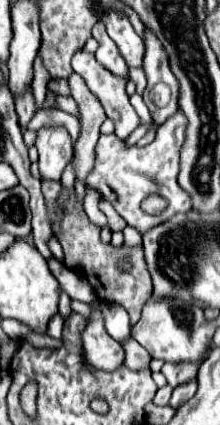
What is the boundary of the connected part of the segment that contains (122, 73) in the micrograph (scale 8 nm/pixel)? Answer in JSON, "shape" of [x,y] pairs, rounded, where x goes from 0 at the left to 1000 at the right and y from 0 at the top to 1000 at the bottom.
{"shape":[[[436,52],[418,85],[455,99],[455,108],[436,118],[436,141],[509,174],[527,174],[545,184],[582,184],[582,155],[573,155],[564,136],[545,136],[545,122],[527,118],[527,104],[509,99],[509,89],[491,89],[464,52]]]}

